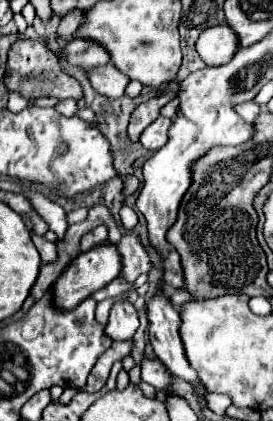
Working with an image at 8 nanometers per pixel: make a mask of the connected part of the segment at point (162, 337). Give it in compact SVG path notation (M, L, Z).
M157 293L149 301L147 313L149 313L149 341L153 345L157 359L173 375L187 381L193 387L193 393L199 401L205 401L207 389L199 379L199 375L195 373L195 369L191 369L183 349L183 341L179 337L181 315L171 307L165 293Z

